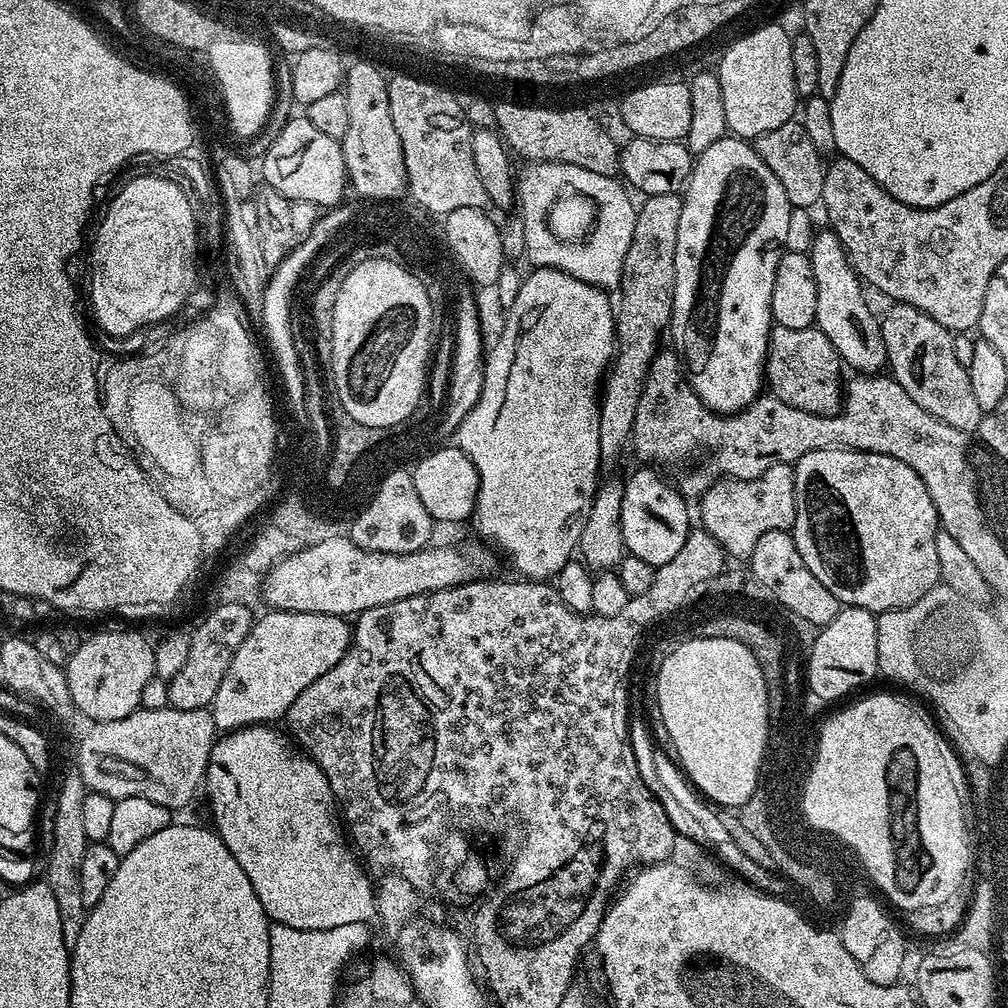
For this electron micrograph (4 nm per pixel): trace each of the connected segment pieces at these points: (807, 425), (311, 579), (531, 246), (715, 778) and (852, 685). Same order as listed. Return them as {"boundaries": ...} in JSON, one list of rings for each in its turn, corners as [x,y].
{"boundaries":[[[[661,350],[652,359],[640,395],[630,448],[636,451],[640,462],[667,473],[671,483],[685,498],[699,498],[707,488],[725,478],[757,480],[759,476],[766,474],[766,470],[770,470],[770,466],[795,465],[797,460],[814,450],[852,448],[856,452],[886,454],[890,458],[898,458],[898,462],[906,462],[906,466],[910,466],[910,470],[914,470],[914,474],[918,474],[922,482],[926,482],[926,490],[930,490],[941,529],[948,532],[950,538],[955,538],[958,546],[974,546],[974,540],[982,538],[982,520],[979,509],[976,509],[975,493],[971,488],[972,478],[966,473],[966,466],[962,461],[964,454],[958,450],[958,444],[956,448],[956,440],[958,433],[954,426],[946,426],[946,422],[934,418],[934,414],[926,414],[926,410],[922,410],[922,406],[918,406],[918,402],[914,402],[914,398],[910,398],[910,394],[906,394],[906,390],[902,390],[902,386],[898,386],[898,382],[888,374],[853,375],[844,390],[844,406],[835,416],[819,416],[806,414],[806,410],[794,410],[771,394],[757,396],[755,402],[741,412],[712,412],[689,386],[680,357],[675,351]]],[[[347,535],[328,536],[309,548],[297,547],[285,560],[279,560],[263,581],[262,596],[268,599],[267,607],[278,612],[313,612],[352,618],[386,602],[453,588],[459,584],[468,584],[471,580],[489,579],[495,573],[492,571],[496,568],[497,553],[487,543],[476,543],[480,544],[464,544],[461,548],[447,548],[440,544],[437,548],[429,546],[410,554],[382,554],[362,550]]],[[[541,160],[527,165],[516,180],[518,215],[525,222],[525,250],[527,259],[537,268],[557,268],[587,284],[605,290],[619,289],[622,270],[626,262],[626,250],[630,250],[630,238],[634,238],[634,222],[638,211],[632,205],[629,189],[616,176],[594,174],[594,170],[582,170],[578,162]]],[[[694,637],[684,639],[677,643],[676,649],[669,653],[657,672],[656,702],[660,707],[662,722],[666,724],[667,733],[670,734],[670,739],[675,749],[678,750],[678,764],[684,775],[691,781],[701,797],[707,798],[716,806],[721,800],[728,800],[724,808],[732,810],[732,800],[744,800],[744,796],[748,796],[748,792],[752,792],[752,780],[756,780],[756,760],[760,760],[760,744],[764,744],[764,732],[766,731],[764,728],[764,704],[767,702],[766,682],[763,681],[762,670],[754,658],[754,654],[750,654],[750,650],[746,650],[746,646],[742,646],[742,642],[730,638]]],[[[841,607],[840,613],[825,628],[815,633],[812,649],[806,652],[806,684],[820,700],[836,700],[847,692],[863,686],[867,680],[878,676],[878,626],[876,616],[870,610]]]]}

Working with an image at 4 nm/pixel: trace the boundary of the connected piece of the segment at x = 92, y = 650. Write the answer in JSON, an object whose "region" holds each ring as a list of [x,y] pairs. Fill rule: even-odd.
{"region":[[[96,632],[93,636],[85,635],[81,645],[74,655],[67,657],[66,673],[69,682],[72,708],[80,710],[89,721],[118,721],[128,717],[141,707],[140,699],[146,682],[149,682],[155,672],[155,647],[153,641],[148,641],[140,632]]]}

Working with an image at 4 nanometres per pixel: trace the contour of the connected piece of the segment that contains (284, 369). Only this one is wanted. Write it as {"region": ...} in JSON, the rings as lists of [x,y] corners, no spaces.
{"region":[[[336,207],[325,211],[313,227],[308,236],[303,237],[292,249],[292,253],[284,259],[281,264],[275,265],[271,273],[267,288],[262,293],[262,305],[264,304],[264,332],[268,335],[268,344],[272,347],[272,356],[276,359],[276,368],[280,371],[280,380],[284,383],[284,388],[288,392],[293,392],[296,398],[303,397],[304,394],[304,375],[300,369],[300,361],[293,356],[293,341],[289,337],[288,331],[288,297],[289,287],[293,283],[296,273],[300,271],[301,264],[308,260],[308,256],[316,250],[317,245],[324,241],[332,229],[336,228],[345,221],[343,214]]]}

